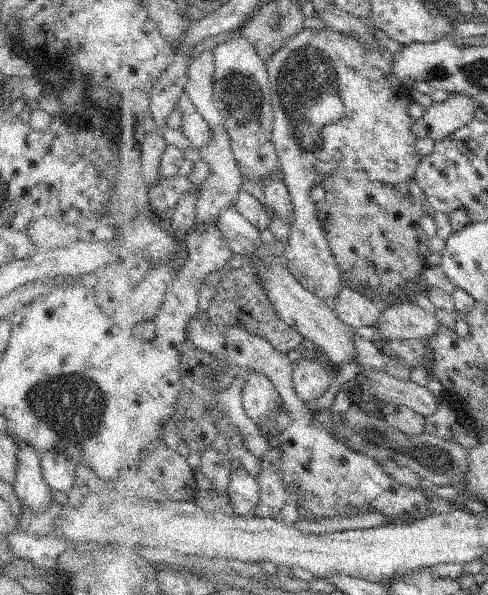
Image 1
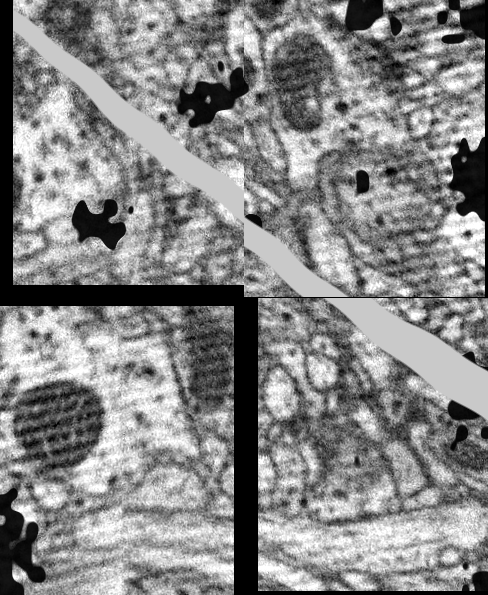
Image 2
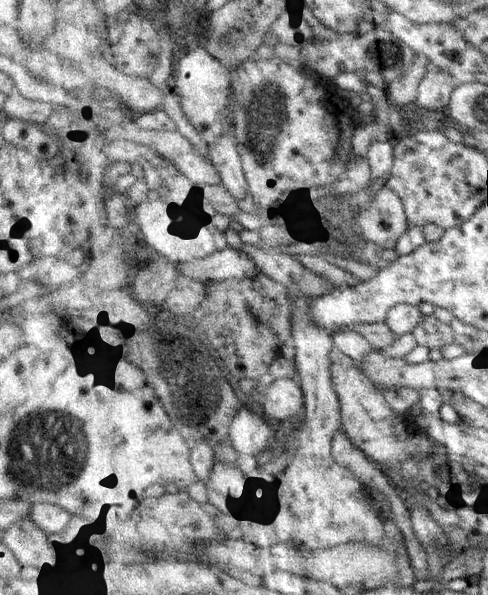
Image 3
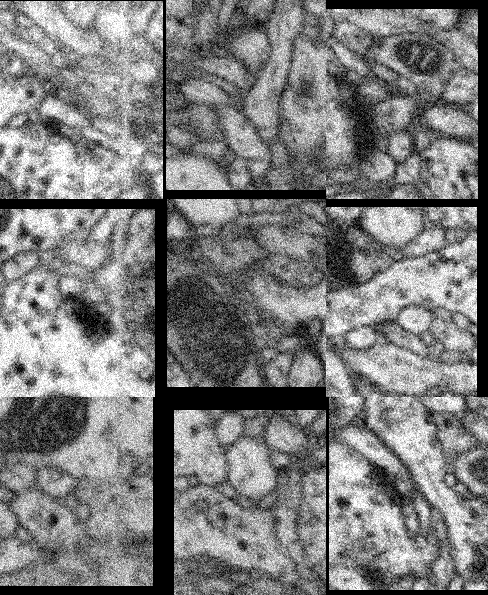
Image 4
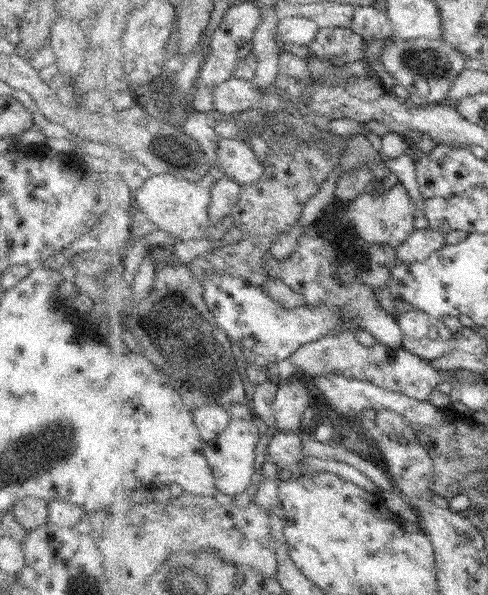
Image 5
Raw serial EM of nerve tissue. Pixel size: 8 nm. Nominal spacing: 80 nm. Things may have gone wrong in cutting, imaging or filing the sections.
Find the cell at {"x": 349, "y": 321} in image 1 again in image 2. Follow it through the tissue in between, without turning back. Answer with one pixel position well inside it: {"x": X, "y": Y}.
{"x": 375, "y": 283}

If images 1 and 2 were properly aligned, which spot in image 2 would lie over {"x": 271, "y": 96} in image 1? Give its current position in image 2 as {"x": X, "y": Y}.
{"x": 268, "y": 77}

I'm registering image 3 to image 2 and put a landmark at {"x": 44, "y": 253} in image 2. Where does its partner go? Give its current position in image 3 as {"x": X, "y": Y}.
{"x": 12, "y": 292}

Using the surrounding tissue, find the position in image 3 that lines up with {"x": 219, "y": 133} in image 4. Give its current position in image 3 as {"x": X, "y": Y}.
{"x": 181, "y": 164}

